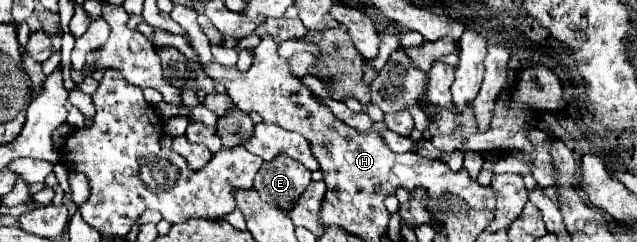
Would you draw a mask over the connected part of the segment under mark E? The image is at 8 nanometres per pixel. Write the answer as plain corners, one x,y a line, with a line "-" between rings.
279,154
271,162
263,162
253,180
253,188
265,202
277,204
281,210
291,210
309,182
311,172
303,164
287,154

